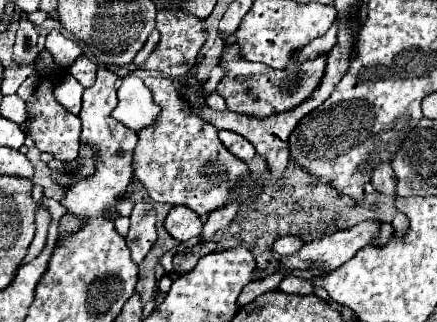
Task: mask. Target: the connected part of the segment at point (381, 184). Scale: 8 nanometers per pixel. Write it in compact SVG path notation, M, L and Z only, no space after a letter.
M379 165L373 171L371 183L379 193L383 193L387 197L393 197L393 199L397 197L397 193L395 193L395 173L393 173L391 165Z

